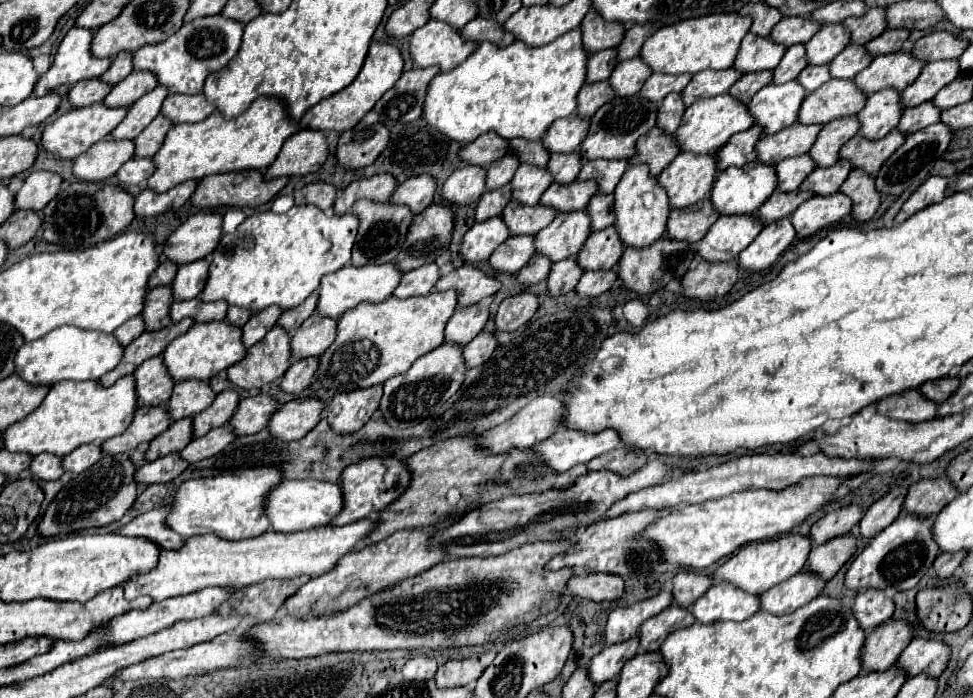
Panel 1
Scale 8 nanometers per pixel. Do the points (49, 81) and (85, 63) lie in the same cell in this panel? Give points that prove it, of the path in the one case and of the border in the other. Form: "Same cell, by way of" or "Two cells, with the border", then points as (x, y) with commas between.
Same cell, by way of (61, 71)

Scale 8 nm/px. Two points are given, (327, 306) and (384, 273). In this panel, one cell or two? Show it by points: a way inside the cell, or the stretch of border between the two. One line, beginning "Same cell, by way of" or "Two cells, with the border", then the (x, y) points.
Same cell, by way of (328, 303)

